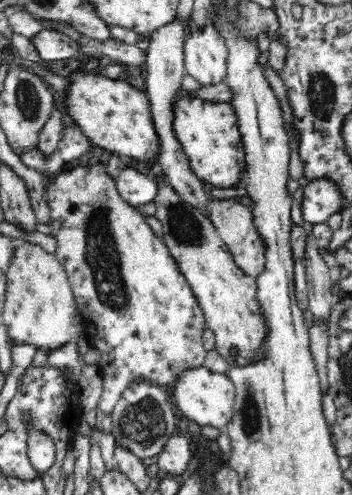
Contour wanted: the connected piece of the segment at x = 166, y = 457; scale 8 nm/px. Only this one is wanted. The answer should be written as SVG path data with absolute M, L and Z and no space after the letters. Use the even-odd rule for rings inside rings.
M174 434L166 441L158 454L158 467L161 474L179 478L188 470L192 462L192 450L185 434Z

